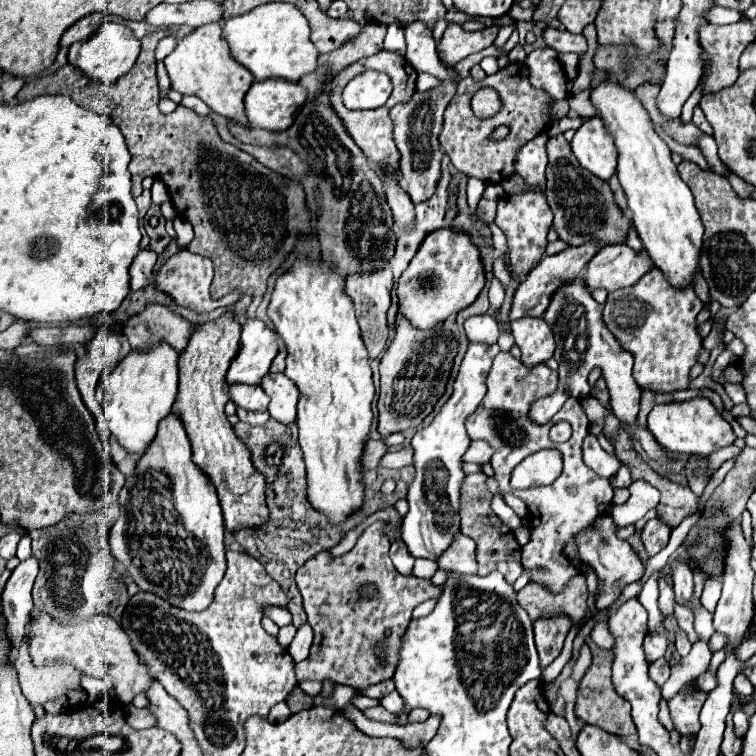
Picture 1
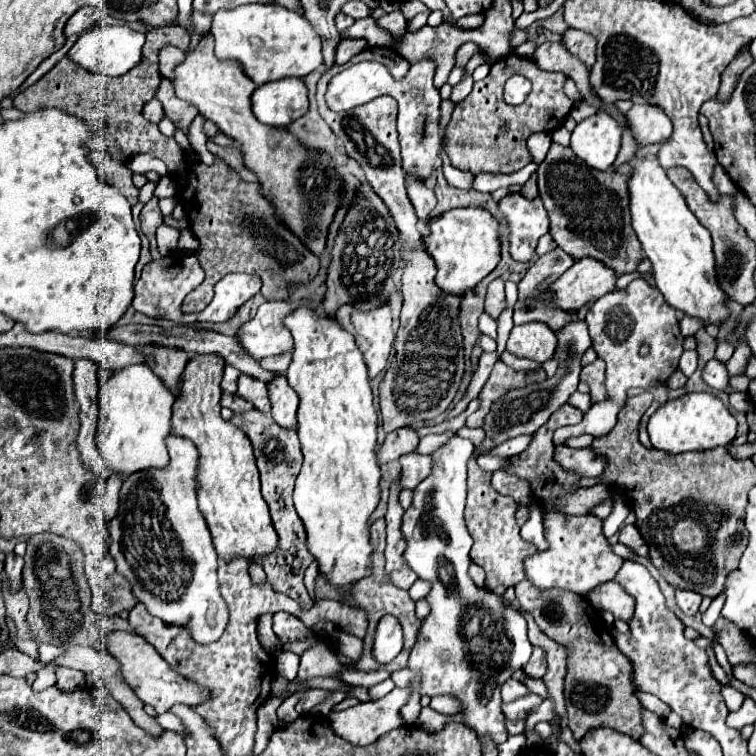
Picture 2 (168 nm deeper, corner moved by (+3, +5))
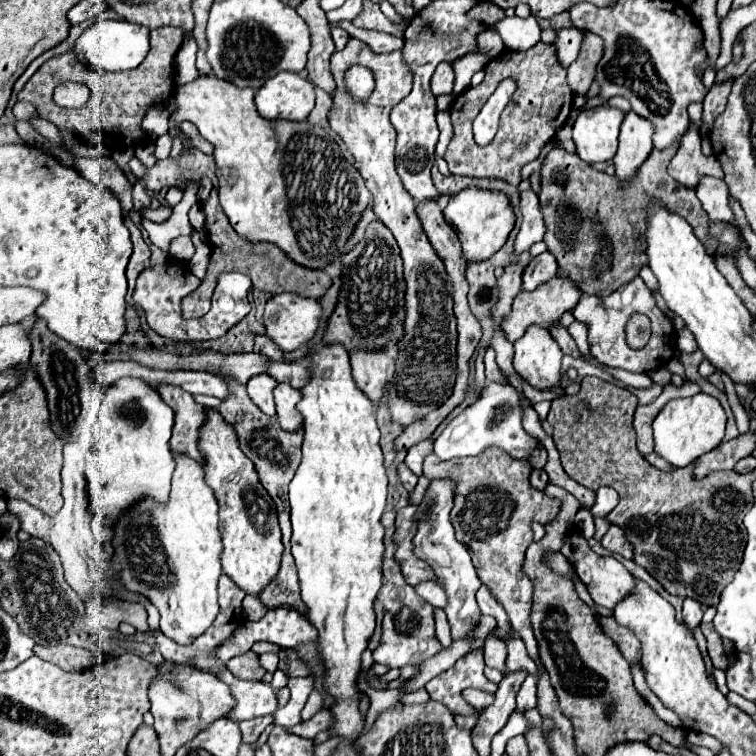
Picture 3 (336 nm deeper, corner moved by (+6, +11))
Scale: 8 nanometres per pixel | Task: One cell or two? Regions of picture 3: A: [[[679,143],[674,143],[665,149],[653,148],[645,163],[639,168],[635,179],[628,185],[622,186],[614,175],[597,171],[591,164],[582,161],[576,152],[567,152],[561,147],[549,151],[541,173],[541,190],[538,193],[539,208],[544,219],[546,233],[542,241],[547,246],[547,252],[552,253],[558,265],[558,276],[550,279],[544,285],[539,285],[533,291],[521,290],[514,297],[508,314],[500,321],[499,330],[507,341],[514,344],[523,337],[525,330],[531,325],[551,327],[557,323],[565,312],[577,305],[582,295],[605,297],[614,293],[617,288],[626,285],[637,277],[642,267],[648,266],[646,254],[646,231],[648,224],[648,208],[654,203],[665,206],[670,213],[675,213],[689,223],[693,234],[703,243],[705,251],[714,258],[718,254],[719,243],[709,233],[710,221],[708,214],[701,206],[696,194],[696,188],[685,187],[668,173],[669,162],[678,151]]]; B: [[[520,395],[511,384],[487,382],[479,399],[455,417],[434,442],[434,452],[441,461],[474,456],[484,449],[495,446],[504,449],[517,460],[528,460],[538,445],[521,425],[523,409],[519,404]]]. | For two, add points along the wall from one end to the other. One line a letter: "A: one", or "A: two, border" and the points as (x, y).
A: two, border (558, 276), (567, 277), (583, 294)
B: one

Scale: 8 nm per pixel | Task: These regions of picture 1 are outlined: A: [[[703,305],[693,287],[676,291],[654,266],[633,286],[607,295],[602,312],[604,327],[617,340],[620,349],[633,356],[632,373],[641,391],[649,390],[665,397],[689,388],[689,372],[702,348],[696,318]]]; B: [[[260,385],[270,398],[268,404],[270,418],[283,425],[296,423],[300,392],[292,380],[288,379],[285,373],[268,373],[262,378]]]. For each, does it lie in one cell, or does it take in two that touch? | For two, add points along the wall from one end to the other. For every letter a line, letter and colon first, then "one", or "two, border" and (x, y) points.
A: one
B: one

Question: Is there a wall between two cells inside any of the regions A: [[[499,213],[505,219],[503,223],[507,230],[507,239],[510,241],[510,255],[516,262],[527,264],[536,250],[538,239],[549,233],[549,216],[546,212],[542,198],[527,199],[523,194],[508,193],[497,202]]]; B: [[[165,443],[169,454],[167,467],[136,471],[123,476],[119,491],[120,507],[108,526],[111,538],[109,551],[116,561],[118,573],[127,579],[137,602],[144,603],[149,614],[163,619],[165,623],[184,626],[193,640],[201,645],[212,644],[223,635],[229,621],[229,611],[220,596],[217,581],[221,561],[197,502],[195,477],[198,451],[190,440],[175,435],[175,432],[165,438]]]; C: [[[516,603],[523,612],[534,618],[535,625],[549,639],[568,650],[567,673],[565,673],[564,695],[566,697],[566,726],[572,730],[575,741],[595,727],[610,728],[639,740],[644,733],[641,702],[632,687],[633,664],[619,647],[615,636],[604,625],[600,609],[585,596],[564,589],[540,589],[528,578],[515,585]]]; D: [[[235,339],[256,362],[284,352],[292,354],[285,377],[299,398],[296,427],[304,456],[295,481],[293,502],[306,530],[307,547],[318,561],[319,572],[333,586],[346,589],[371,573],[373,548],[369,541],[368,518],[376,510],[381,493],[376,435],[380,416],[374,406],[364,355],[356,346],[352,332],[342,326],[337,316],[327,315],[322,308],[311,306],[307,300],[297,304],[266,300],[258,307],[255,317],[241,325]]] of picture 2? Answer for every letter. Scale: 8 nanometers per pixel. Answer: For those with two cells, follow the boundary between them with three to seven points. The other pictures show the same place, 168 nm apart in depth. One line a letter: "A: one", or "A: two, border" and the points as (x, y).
A: one
B: one
C: one
D: two, border (296, 304), (282, 320), (283, 326), (292, 337), (291, 351)

